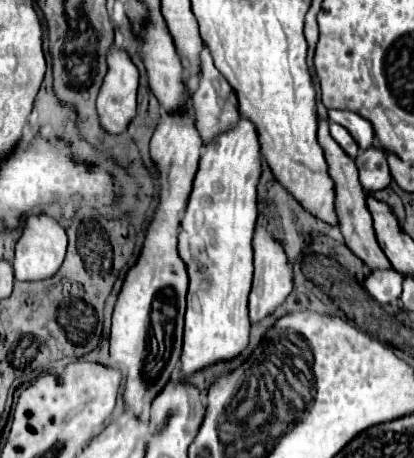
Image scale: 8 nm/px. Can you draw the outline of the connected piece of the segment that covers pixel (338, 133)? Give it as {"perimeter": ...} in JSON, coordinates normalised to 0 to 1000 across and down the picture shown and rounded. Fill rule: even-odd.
{"perimeter":[[[797,269],[797,295],[802,295],[807,308],[836,330],[836,338],[845,338],[850,347],[865,338],[865,317],[855,312],[850,295],[845,295],[831,277],[821,277],[816,269]]]}

